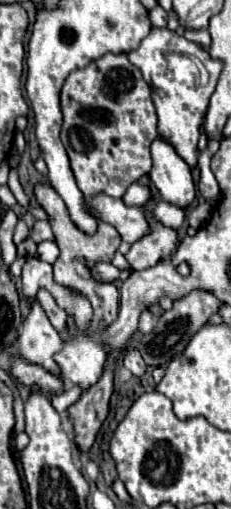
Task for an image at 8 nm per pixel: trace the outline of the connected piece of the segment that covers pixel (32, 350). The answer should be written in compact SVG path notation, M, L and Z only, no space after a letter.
M35 300L21 326L17 344L19 344L19 354L25 360L33 364L41 364L49 372L59 372L53 354L57 354L65 342L61 340L59 332L49 324L45 310Z

